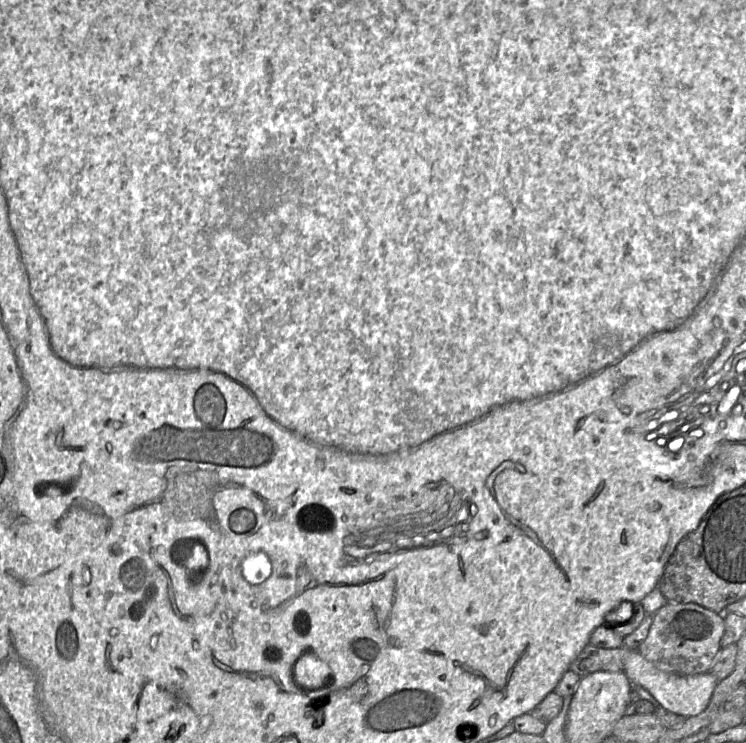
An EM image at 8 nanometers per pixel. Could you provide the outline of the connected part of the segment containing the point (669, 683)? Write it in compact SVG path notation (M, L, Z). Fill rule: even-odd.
M633 650L626 660L624 673L633 686L645 688L665 709L685 718L696 716L709 705L718 680L711 672L695 675L678 675L659 670L644 658L638 650Z

